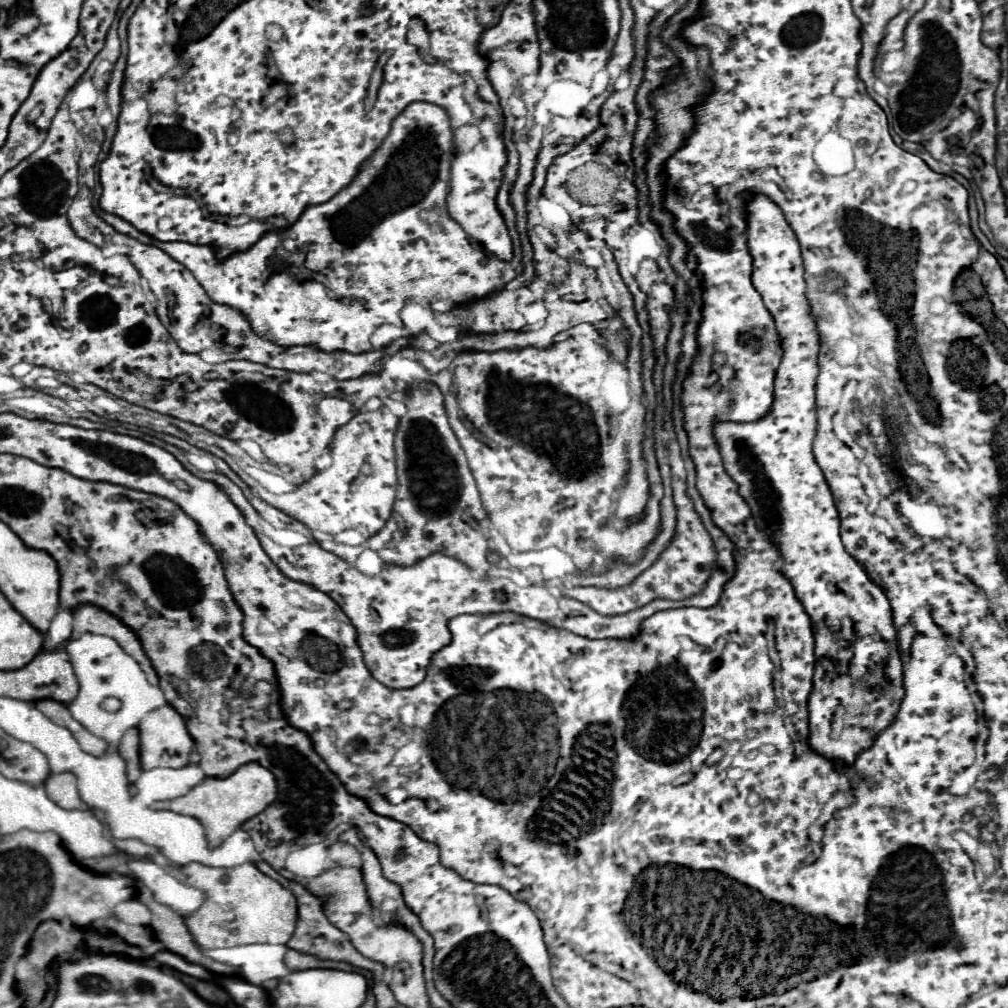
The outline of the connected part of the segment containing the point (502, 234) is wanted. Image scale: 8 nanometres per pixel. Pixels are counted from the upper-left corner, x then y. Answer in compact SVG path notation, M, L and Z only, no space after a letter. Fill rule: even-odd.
M483 152L479 156L469 156L465 154L463 158L453 158L451 162L451 192L447 196L447 212L449 216L461 224L469 238L473 238L479 246L489 250L491 254L509 260L513 256L511 248L511 238L509 230L503 224L503 218L499 216L499 210L495 208L495 196L501 184L501 170L505 164L505 158L495 158L497 154L493 152L487 156ZM485 154L485 156L483 156ZM493 164L493 168L485 168Z

